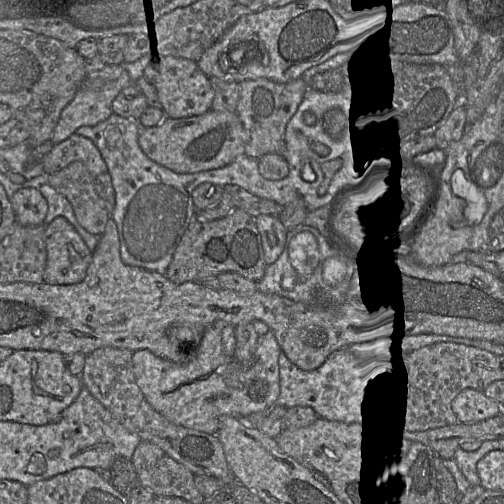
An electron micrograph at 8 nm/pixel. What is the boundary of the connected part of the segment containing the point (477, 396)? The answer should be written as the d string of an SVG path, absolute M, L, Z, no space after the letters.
M467 388L452 401L451 408L460 423L476 423L503 413L501 405L483 392Z

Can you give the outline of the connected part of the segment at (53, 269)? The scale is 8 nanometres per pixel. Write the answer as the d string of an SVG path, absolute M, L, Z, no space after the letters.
M55 217L45 226L47 261L44 282L76 284L86 277L92 251L64 217Z

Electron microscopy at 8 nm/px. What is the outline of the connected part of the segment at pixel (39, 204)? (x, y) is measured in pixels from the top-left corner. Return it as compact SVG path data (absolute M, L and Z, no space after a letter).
M39 188L18 189L11 196L11 204L18 224L38 226L44 223L48 212L48 203Z

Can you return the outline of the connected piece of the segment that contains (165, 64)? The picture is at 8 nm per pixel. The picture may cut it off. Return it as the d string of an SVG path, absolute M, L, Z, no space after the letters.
M179 55L161 56L144 62L143 77L157 92L161 109L166 117L186 118L211 110L214 89L210 78L198 67L197 61Z

